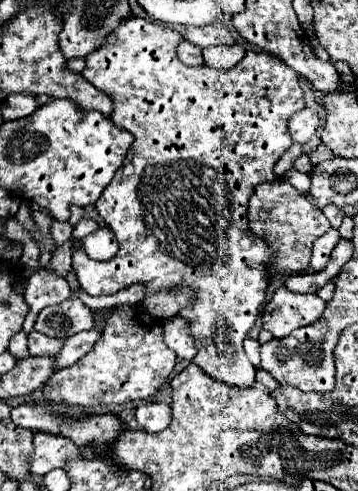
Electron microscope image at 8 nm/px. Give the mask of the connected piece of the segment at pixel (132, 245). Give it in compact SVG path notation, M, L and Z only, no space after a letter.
M129 17L125 21L121 21L121 25L107 35L103 47L99 47L97 51L89 53L85 57L85 69L83 69L83 77L87 81L91 81L99 91L103 91L115 105L113 113L109 115L111 123L119 129L125 129L133 135L133 143L127 151L125 163L123 167L115 173L115 179L105 187L105 191L101 193L101 197L97 199L95 207L99 217L113 227L113 233L117 235L119 241L119 253L109 259L109 261L97 261L91 259L89 255L85 255L83 249L75 249L73 251L73 269L77 273L77 277L81 279L81 287L83 291L87 291L89 295L111 295L117 293L119 289L127 289L135 283L145 285L145 295L153 295L159 291L175 291L175 289L191 289L191 303L187 307L183 307L177 315L183 317L189 325L189 333L195 339L197 345L197 355L195 355L195 363L207 371L207 375L219 379L221 383L233 385L233 387L253 387L255 385L255 367L251 365L251 361L247 359L245 351L243 351L243 339L247 337L249 329L255 325L255 319L265 303L265 295L267 295L267 287L271 281L271 261L275 257L275 249L271 247L271 243L267 243L263 237L255 235L249 229L249 219L247 219L247 203L255 191L257 185L261 183L273 183L277 179L275 175L275 163L279 161L279 157L287 151L287 147L293 143L291 135L289 135L289 119L293 113L301 111L305 107L303 101L303 89L299 85L299 75L295 71L291 71L283 61L279 61L277 57L265 53L265 51L255 51L249 49L245 53L245 57L231 69L223 71L223 69L215 69L209 65L201 65L201 67L187 67L185 63L181 63L181 59L177 57L177 47L183 41L183 37L173 31L171 27L163 27L163 25L155 25L151 21L139 19L139 17Z

